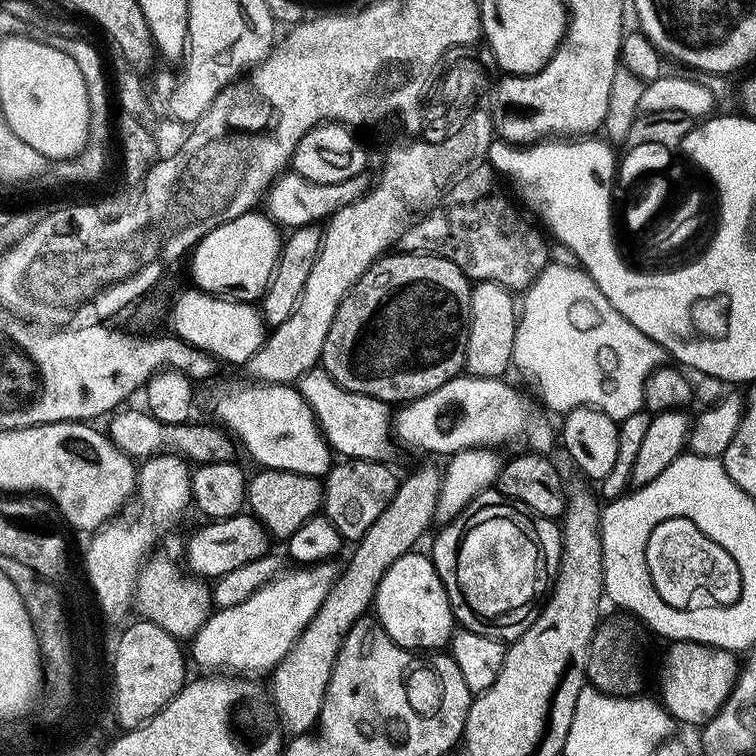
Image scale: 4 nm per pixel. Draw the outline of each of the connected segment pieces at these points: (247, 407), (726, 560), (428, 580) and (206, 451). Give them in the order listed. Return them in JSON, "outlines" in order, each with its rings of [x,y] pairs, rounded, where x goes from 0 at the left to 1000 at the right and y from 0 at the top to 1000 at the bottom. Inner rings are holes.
{"outlines":[[[[328,505],[324,513],[312,513],[302,519],[286,534],[286,550],[292,562],[340,608],[345,620],[365,620],[368,623],[393,624],[394,627],[433,631],[442,614],[442,599],[434,590],[429,575],[423,573],[423,563],[418,558],[418,549],[399,526],[399,521],[390,512],[380,508],[352,508],[348,505]]],[[[886,685],[876,690],[876,696],[865,696],[857,726],[865,778],[886,802],[960,802],[979,790],[981,759],[976,743],[971,743],[971,738],[966,738],[966,733],[960,733],[960,728],[955,728],[934,704],[923,701],[918,690]]],[[[546,728],[521,742],[519,747],[505,759],[500,770],[495,795],[496,819],[500,821],[508,837],[515,841],[528,857],[541,860],[582,860],[594,851],[601,840],[601,816],[598,803],[593,795],[590,780],[579,765],[577,751],[571,746],[570,734],[554,735],[554,729]]],[[[192,541],[155,544],[140,565],[140,574],[153,590],[179,608],[192,608],[213,598],[230,599],[257,614],[280,614],[283,610],[307,608],[311,583],[292,565],[270,563],[247,558],[243,561],[216,561]]]]}

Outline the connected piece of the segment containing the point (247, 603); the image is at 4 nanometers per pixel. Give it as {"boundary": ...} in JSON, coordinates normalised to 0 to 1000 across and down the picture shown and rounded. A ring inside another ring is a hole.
{"boundary":[[[430,743],[427,746],[414,746],[406,754],[392,754],[397,757],[381,757],[366,761],[364,766],[356,769],[354,772],[347,776],[333,788],[325,791],[317,800],[304,802],[303,804],[290,806],[288,812],[276,815],[271,823],[270,829],[259,837],[257,845],[253,848],[254,862],[251,857],[251,868],[261,873],[262,877],[270,878],[275,873],[275,847],[282,847],[283,851],[291,852],[291,857],[286,857],[280,862],[280,868],[286,873],[291,873],[291,878],[307,892],[317,892],[312,889],[352,889],[358,890],[361,884],[369,877],[386,856],[390,854],[392,845],[406,831],[406,825],[411,823],[417,812],[421,811],[422,804],[431,795],[433,786],[438,782],[440,772],[443,772],[447,763],[446,747],[439,743]],[[327,810],[344,810],[344,815],[349,819],[349,827],[345,831],[339,831],[332,836],[328,832],[328,825],[320,816]]]}

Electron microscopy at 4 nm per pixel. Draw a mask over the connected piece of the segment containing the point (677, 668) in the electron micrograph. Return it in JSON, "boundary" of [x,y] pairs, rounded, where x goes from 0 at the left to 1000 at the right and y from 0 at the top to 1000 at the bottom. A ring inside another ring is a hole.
{"boundary":[[[897,847],[882,853],[878,880],[873,884],[872,930],[886,943],[890,954],[930,960],[943,952],[968,917],[976,893],[975,864],[925,852],[917,847]],[[975,873],[975,878],[974,878]]]}

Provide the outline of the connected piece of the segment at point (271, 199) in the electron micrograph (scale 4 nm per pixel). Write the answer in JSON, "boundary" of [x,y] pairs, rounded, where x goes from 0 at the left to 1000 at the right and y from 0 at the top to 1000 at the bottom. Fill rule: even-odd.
{"boundary":[[[483,225],[458,235],[452,241],[422,243],[399,235],[393,228],[377,226],[366,233],[365,239],[361,241],[360,247],[352,255],[353,284],[358,286],[366,298],[381,304],[398,302],[406,296],[419,298],[422,294],[433,292],[434,287],[447,278],[452,278],[452,272],[463,272],[468,267],[474,267],[491,251],[495,233],[493,229],[492,233],[489,229],[491,226]]]}

